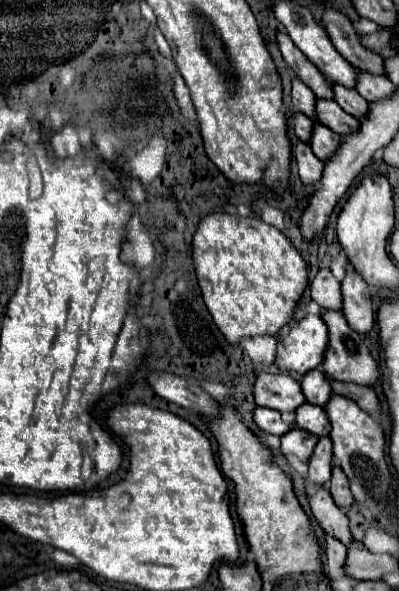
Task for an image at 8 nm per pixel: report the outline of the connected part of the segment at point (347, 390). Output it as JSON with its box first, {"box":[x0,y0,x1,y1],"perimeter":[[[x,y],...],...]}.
{"box":[328,379,380,411],"perimeter":[[[328,379],[328,381],[330,381],[330,387],[332,387],[334,393],[354,399],[360,409],[364,409],[364,411],[376,411],[380,407],[378,399],[376,399],[376,393],[372,391],[372,387],[356,385],[356,383],[342,383],[342,381],[334,381],[334,379]]]}

